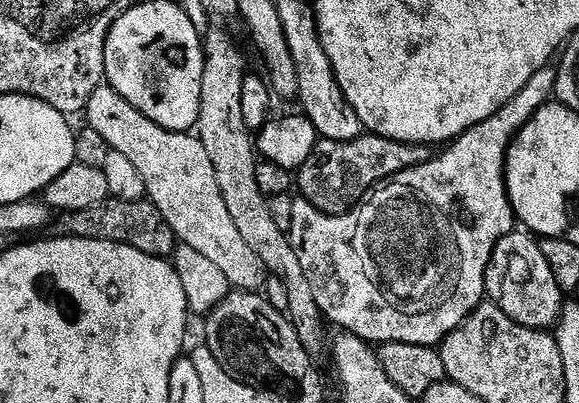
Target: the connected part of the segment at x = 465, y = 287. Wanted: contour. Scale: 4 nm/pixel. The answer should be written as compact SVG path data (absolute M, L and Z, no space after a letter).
M548 65L533 73L529 77L529 85L509 101L493 117L481 121L477 125L466 131L458 139L454 140L446 148L444 155L437 154L431 157L427 163L419 164L416 167L405 169L395 176L376 184L357 204L351 207L345 215L325 215L318 211L311 203L299 201L291 209L291 226L289 228L289 238L297 249L301 249L299 261L301 263L300 273L305 277L309 289L313 295L313 301L319 306L319 312L323 314L324 320L328 324L336 323L340 332L356 335L358 339L363 339L372 345L382 345L384 343L404 343L405 345L421 345L422 347L438 348L449 333L453 333L467 320L468 315L480 306L485 299L485 288L483 278L487 272L487 266L491 260L491 254L495 246L510 231L516 230L517 220L515 210L511 207L511 199L507 196L507 181L505 172L507 169L507 151L511 148L511 143L519 130L524 127L529 120L549 102L552 102L555 94L555 77L557 71L554 66Z

